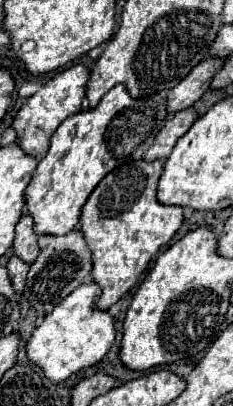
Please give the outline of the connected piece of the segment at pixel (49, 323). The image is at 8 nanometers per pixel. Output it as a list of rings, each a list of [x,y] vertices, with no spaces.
[[[95,282],[81,284],[63,302],[59,302],[53,312],[43,318],[43,322],[33,330],[31,338],[27,340],[27,358],[37,364],[43,370],[45,378],[49,378],[51,382],[63,382],[81,368],[97,364],[111,348],[115,340],[115,322],[109,312],[93,308],[99,294],[101,288]]]

